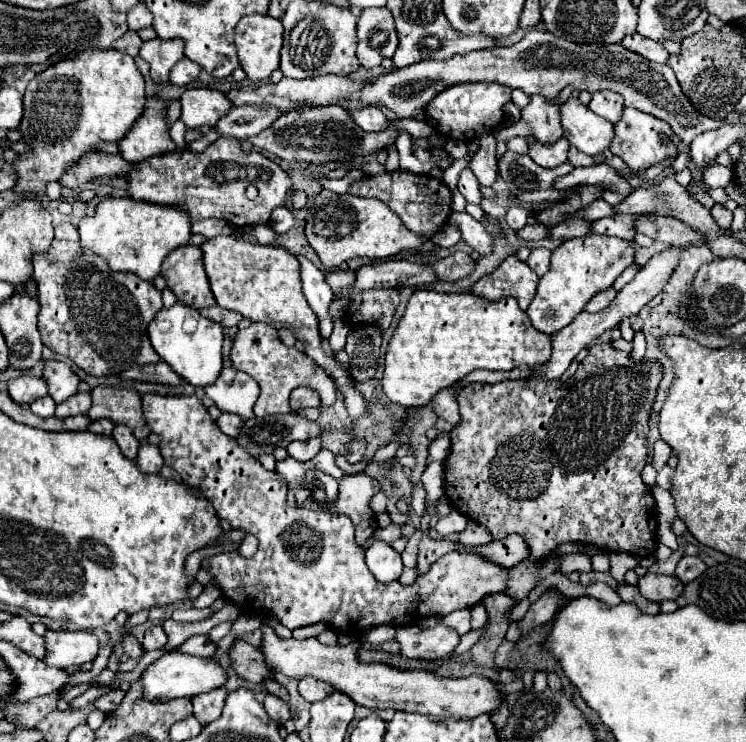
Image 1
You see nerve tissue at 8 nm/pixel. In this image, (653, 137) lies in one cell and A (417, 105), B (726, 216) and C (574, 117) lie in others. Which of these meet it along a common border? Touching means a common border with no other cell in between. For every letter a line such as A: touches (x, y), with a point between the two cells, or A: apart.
A: touches (657, 118)
B: apart
C: touches (614, 136)

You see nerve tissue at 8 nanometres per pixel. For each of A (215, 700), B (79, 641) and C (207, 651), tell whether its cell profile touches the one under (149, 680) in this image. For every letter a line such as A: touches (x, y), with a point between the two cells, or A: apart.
A: touches (207, 691)
B: apart
C: touches (192, 655)

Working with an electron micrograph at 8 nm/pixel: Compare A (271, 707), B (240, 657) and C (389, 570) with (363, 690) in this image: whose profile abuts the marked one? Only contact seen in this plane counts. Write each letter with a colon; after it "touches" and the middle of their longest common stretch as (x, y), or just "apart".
A: apart
B: touches (264, 661)
C: apart

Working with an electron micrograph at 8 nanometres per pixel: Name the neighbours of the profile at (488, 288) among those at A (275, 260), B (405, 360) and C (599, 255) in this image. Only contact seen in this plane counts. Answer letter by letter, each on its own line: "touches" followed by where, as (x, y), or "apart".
A: apart
B: touches (499, 298)
C: touches (534, 296)

